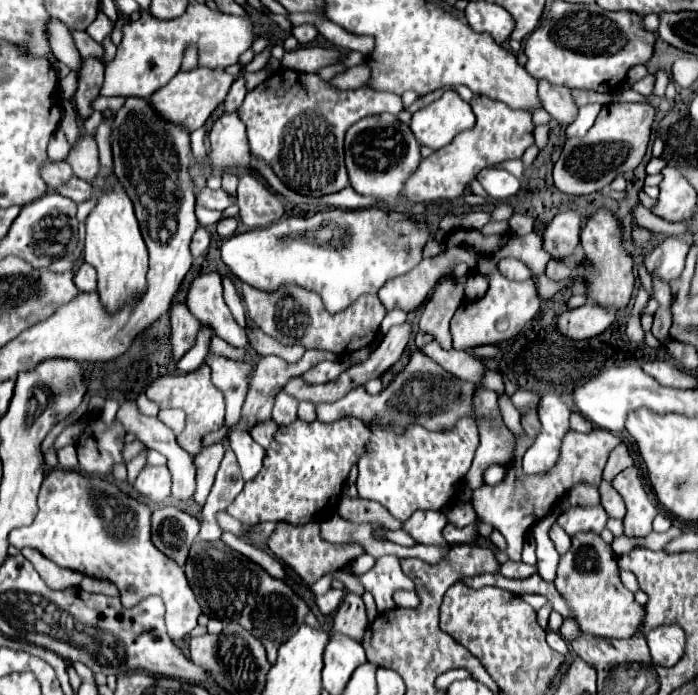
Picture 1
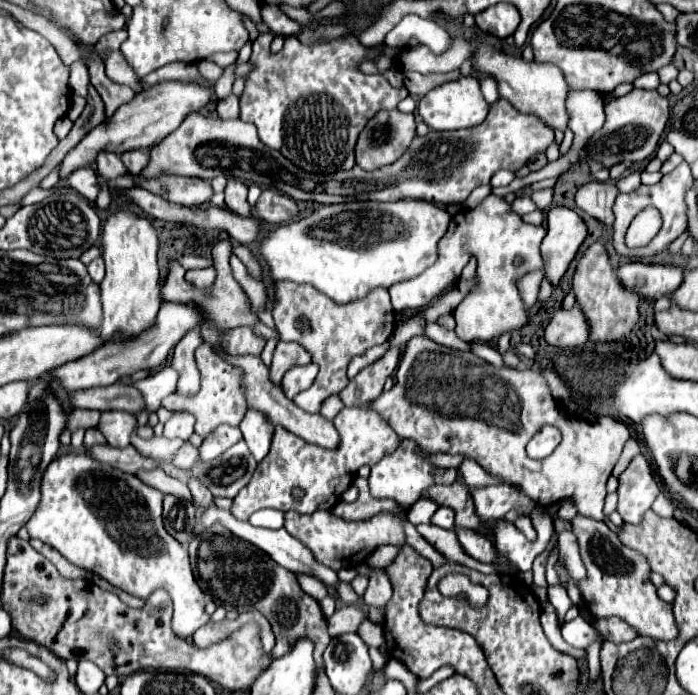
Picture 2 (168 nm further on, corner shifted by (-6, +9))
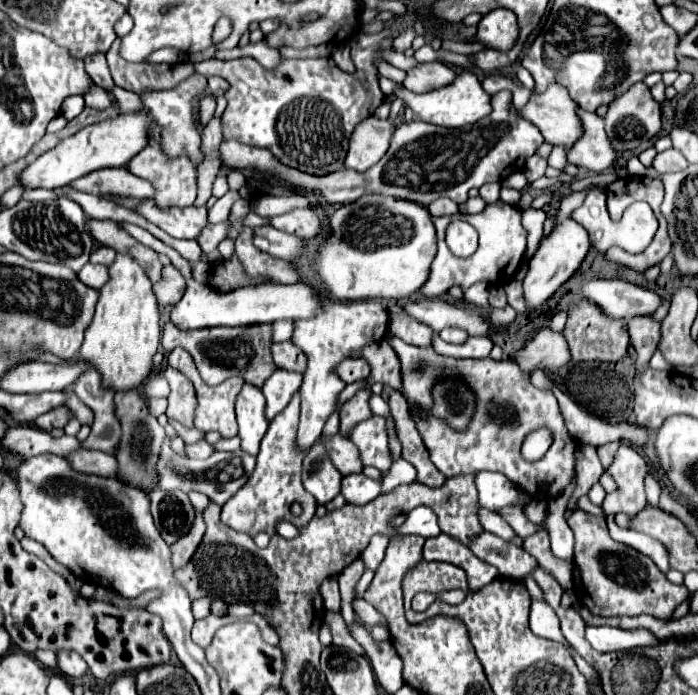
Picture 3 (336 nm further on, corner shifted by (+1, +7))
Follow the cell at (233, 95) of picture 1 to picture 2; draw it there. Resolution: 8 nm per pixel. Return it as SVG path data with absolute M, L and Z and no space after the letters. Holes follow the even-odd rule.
M228 95L226 99L222 99L216 107L218 117L220 119L236 119L240 113L240 105L238 105L238 97L236 95Z

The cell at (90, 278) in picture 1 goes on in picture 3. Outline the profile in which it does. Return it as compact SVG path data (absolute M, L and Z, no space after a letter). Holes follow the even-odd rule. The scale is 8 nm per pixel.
M87 263L87 265L79 271L79 279L81 279L87 287L99 289L99 287L105 285L107 279L109 279L107 267L105 267L105 265L93 265L93 263Z

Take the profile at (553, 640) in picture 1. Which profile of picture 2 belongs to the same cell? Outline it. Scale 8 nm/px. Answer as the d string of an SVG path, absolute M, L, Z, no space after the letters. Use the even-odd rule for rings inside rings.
M582 615L576 617L574 621L564 623L562 627L562 637L572 645L572 647L582 647L586 649L588 645L592 645L594 641L606 641L606 637L596 629L594 623L586 621Z

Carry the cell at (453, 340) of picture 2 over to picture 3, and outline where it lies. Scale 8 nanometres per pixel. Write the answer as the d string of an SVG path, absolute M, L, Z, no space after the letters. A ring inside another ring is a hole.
M391 315L389 319L389 331L403 339L409 345L419 345L419 347L429 347L433 341L433 331L429 327L425 327L423 323L415 321L413 317L399 317L399 315Z

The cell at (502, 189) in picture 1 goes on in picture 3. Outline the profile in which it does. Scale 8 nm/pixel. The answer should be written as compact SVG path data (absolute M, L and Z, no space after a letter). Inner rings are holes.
M485 183L479 189L479 193L487 203L495 203L495 201L499 201L499 189L501 189L501 183Z

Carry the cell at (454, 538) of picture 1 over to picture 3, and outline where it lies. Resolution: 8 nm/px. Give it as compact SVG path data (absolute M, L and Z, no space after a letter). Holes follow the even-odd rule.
M417 507L409 513L407 521L397 527L399 535L421 535L421 537L435 537L441 533L439 521L435 511L429 511L429 507Z

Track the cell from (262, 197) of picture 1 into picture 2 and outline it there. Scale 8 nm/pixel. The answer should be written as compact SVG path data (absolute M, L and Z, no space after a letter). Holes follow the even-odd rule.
M264 189L254 211L256 211L256 217L260 217L262 221L272 225L282 225L282 223L294 221L300 213L300 207L288 195L276 189Z

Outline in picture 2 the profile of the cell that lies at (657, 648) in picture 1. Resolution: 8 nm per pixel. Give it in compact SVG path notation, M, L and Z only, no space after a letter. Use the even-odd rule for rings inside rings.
M576 515L572 519L574 533L580 543L580 555L588 569L588 575L584 581L580 581L580 591L586 601L588 611L596 617L620 617L632 627L638 629L640 635L648 635L654 639L670 641L676 637L678 629L672 615L672 603L664 603L654 583L650 581L650 565L636 553L634 549L628 549L620 543L618 535L606 527L604 521L596 521L584 515Z

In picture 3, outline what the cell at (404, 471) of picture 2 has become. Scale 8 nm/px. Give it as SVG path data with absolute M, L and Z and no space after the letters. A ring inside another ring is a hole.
M385 473L379 479L371 479L371 477L365 477L365 475L343 477L341 493L347 497L347 503L363 505L363 503L373 501L381 493L383 479L385 479Z

